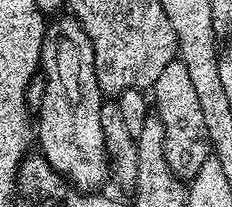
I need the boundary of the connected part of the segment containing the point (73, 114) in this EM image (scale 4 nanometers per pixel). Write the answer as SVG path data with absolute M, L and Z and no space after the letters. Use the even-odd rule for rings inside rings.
M53 16L47 22L40 48L39 68L45 77L45 97L38 110L38 149L71 184L92 191L103 186L100 184L110 173L100 122L102 94L94 67L94 47L75 17L62 16Z

